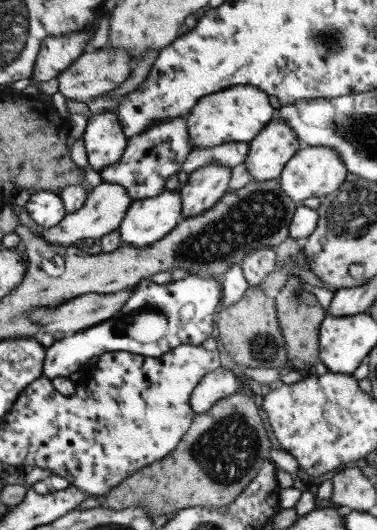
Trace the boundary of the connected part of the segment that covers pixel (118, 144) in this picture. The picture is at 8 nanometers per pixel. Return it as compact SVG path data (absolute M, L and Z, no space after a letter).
M111 112L90 116L82 136L86 148L88 166L99 173L102 168L117 162L123 156L127 141L129 140L123 132L118 114L111 114Z

